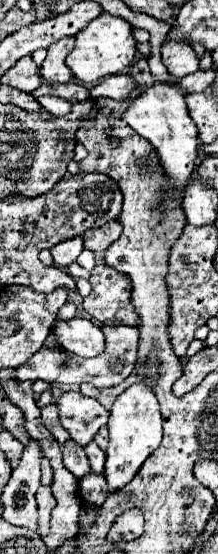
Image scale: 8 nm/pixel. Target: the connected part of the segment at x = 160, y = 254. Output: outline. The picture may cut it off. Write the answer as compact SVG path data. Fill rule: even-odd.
M96 99L94 109L84 121L84 125L78 131L78 143L82 143L88 151L88 157L80 163L80 169L86 173L106 173L110 179L114 179L122 191L124 207L118 215L118 223L122 225L122 235L118 241L106 249L104 259L106 265L112 269L124 273L132 281L132 305L138 315L138 331L140 331L140 345L138 345L138 363L132 371L132 375L126 379L130 385L134 381L142 381L142 365L150 361L150 357L158 357L158 365L164 365L164 359L168 359L170 335L168 335L168 323L170 323L170 297L168 297L168 285L164 281L168 273L168 253L174 241L182 235L182 229L186 225L186 217L182 211L182 195L172 197L168 191L174 191L174 187L166 181L166 175L162 173L162 167L158 163L158 153L154 153L154 147L134 133L124 121L118 117L126 111L128 101L114 101L114 99ZM112 133L112 137L118 139L118 145L112 147L106 135ZM150 163L152 171L144 171L140 165Z

